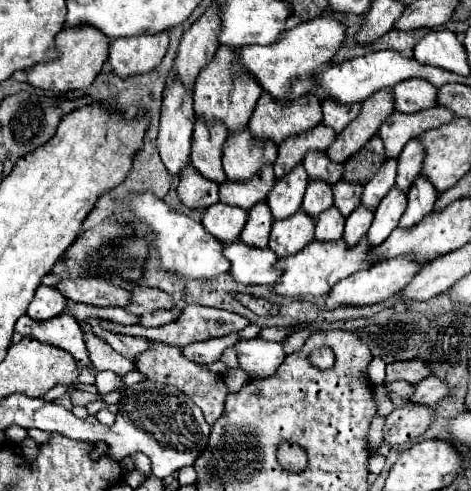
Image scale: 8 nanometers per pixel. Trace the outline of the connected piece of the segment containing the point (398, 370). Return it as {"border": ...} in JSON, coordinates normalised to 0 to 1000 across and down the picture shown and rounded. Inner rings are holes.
{"border":[[[881,731],[881,735],[843,735],[843,739],[822,743],[817,784],[834,780],[834,776],[847,776],[847,772],[881,784],[885,776],[898,776],[911,764],[915,764],[915,756],[902,743],[902,735],[894,735],[894,731]]]}

